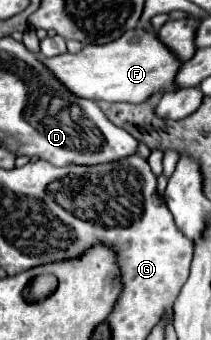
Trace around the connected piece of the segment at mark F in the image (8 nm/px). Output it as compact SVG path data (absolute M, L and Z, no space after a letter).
M141 27L123 33L119 39L107 45L85 45L75 55L65 53L53 59L43 59L43 63L77 97L125 103L141 103L155 95L173 91L175 73L183 65L173 55L173 51L159 39L157 31L145 31Z

